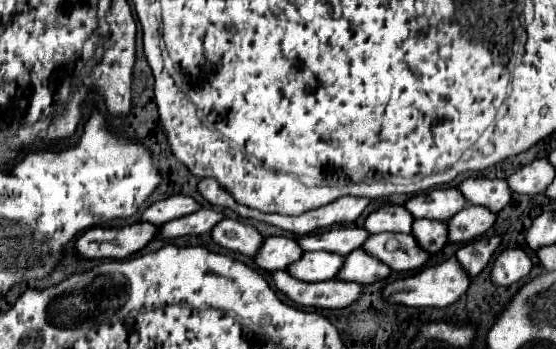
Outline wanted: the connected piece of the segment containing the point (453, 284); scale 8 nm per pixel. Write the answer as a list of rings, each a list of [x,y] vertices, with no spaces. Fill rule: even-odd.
[[[451,258],[447,262],[435,264],[435,266],[427,266],[423,270],[419,270],[417,274],[409,276],[409,278],[401,278],[391,282],[383,296],[389,302],[397,302],[397,304],[405,304],[405,306],[435,306],[435,308],[445,308],[451,306],[453,302],[457,302],[469,288],[471,284],[471,276],[459,266],[457,258]]]

